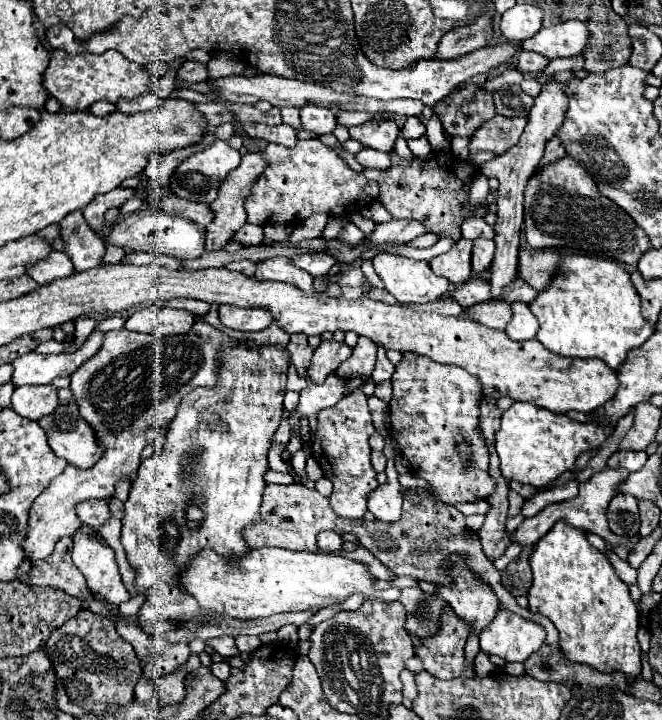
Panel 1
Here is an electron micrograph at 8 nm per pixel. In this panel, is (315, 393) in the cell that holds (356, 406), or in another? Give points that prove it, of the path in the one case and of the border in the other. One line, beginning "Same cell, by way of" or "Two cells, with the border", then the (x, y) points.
Two cells, with the border (317, 416), (326, 408), (336, 406), (346, 394), (360, 387)

